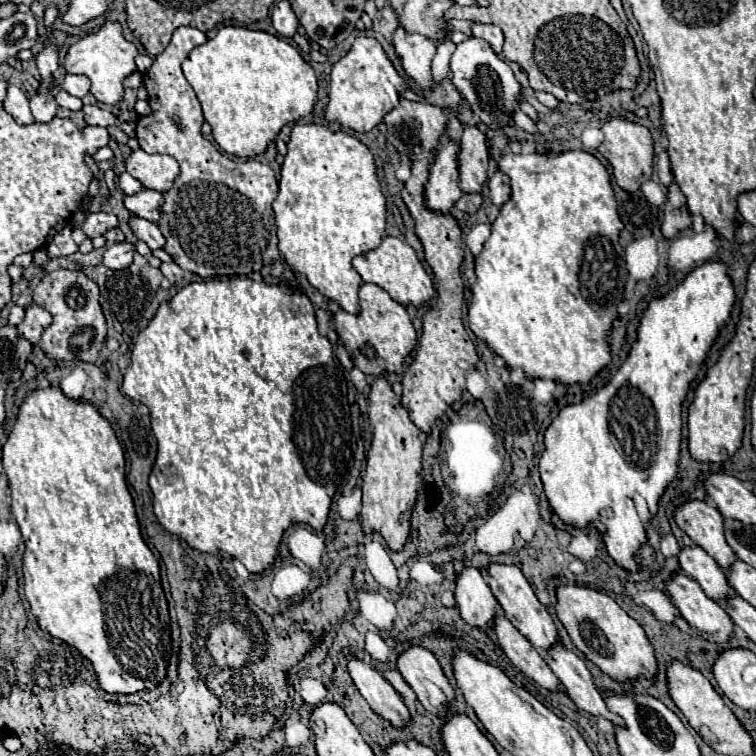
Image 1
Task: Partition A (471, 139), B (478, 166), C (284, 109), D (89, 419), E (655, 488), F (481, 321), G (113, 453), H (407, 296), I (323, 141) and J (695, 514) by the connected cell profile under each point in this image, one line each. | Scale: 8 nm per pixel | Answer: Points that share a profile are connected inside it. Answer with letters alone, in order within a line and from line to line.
A B
C
D G
E
F
H
I
J

